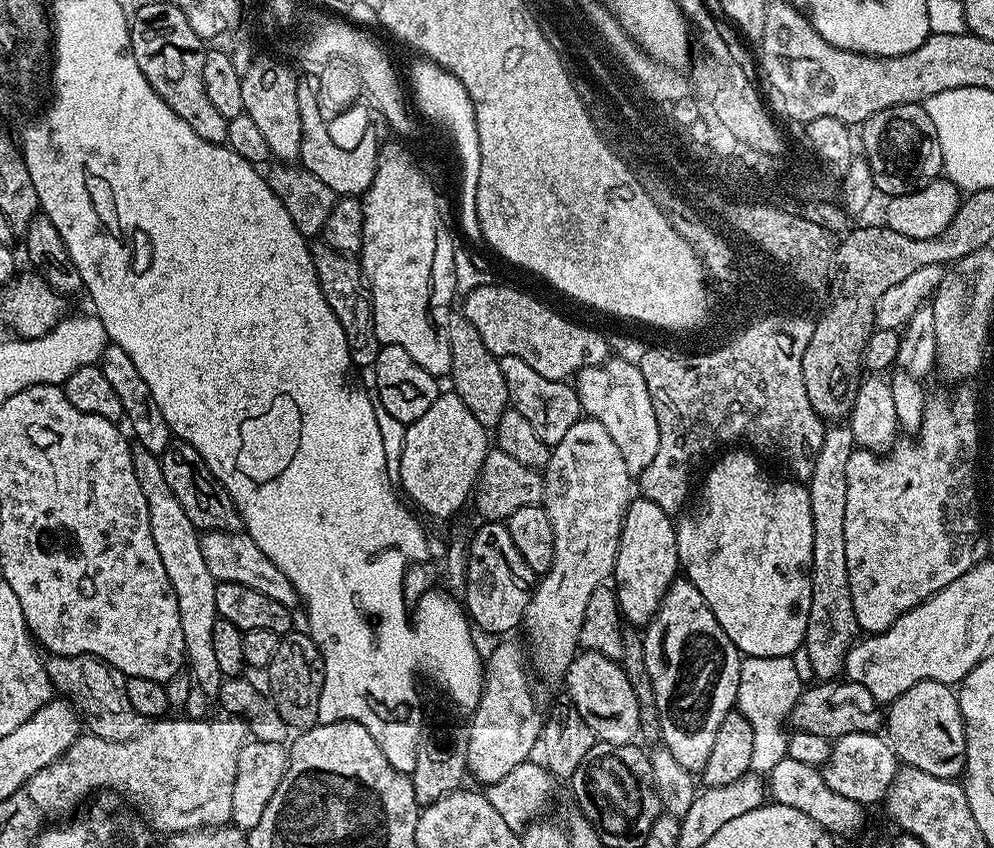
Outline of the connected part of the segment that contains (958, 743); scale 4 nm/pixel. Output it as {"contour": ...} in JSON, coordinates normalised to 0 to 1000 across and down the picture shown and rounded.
{"contour":[[[939,802],[915,809],[915,814],[892,831],[891,871],[912,904],[932,908],[940,917],[962,920],[972,899],[972,861],[965,820],[955,808]]]}

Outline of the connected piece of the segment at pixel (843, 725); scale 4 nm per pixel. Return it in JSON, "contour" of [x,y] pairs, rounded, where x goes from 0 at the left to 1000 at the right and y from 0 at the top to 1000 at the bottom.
{"contour":[[[821,804],[818,805],[818,811],[810,810],[796,840],[796,857],[802,863],[830,868],[834,875],[860,863],[884,864],[887,858],[887,835],[875,818],[875,814],[871,814],[866,807],[845,805]]]}

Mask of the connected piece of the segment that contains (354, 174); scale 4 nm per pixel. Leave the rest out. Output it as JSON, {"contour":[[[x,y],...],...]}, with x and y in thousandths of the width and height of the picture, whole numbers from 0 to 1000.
{"contour":[[[301,98],[298,103],[300,113],[301,139],[304,144],[304,164],[301,170],[300,185],[303,197],[310,204],[316,205],[325,218],[330,219],[339,231],[364,231],[375,213],[376,200],[381,189],[383,165],[376,151],[371,151],[364,163],[362,171],[355,177],[341,176],[329,153],[329,143],[322,137],[320,114],[313,100]]]}

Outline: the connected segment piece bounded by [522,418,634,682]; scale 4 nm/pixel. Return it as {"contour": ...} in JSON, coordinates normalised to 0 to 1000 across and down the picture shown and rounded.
{"contour":[[[585,493],[577,498],[577,502],[573,502],[573,507],[569,507],[565,521],[554,525],[551,535],[551,547],[545,553],[547,564],[547,587],[545,598],[549,601],[549,606],[553,611],[553,620],[557,625],[557,658],[555,665],[551,669],[550,675],[542,680],[541,688],[538,690],[533,710],[529,715],[529,724],[527,725],[527,735],[525,745],[531,749],[531,759],[529,758],[529,774],[533,779],[533,788],[540,798],[544,797],[547,802],[566,803],[568,795],[571,792],[573,781],[578,778],[584,764],[584,744],[586,743],[586,729],[590,729],[590,710],[594,710],[594,700],[598,700],[598,696],[602,696],[609,688],[608,684],[617,678],[620,667],[620,650],[624,643],[624,626],[626,625],[626,616],[633,594],[638,588],[638,564],[630,554],[630,545],[626,545],[626,535],[622,535],[622,526],[618,526],[618,517],[614,517],[614,512],[610,512],[610,502],[606,502],[606,498],[595,493]]]}

